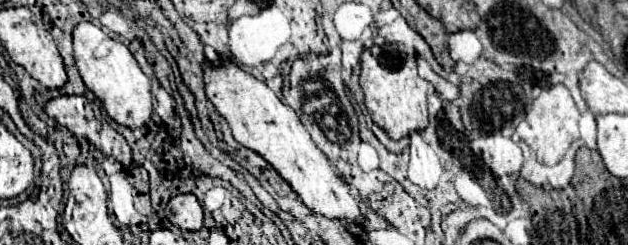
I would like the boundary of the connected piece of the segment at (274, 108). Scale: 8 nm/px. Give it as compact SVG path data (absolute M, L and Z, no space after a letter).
M221 59L221 67L209 67L205 71L205 91L215 109L229 123L235 141L259 153L291 185L307 209L347 225L363 225L365 217L361 205L349 193L337 169L331 167L325 153L313 143L297 113L283 105L263 81L257 81L235 63Z

